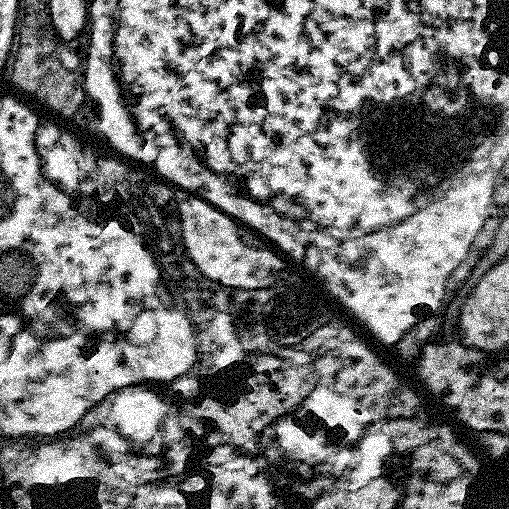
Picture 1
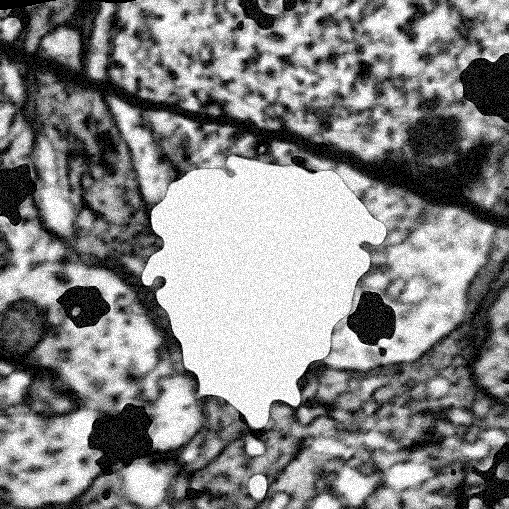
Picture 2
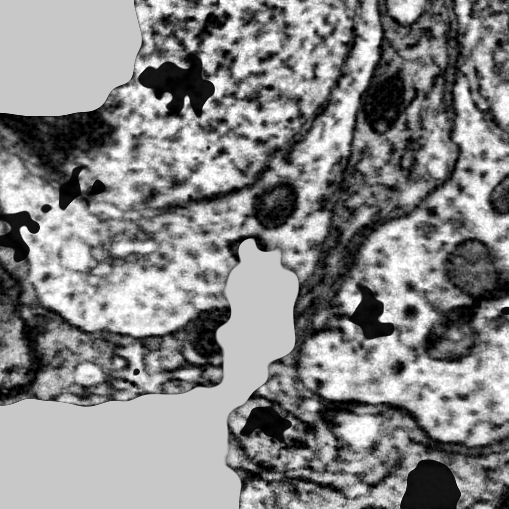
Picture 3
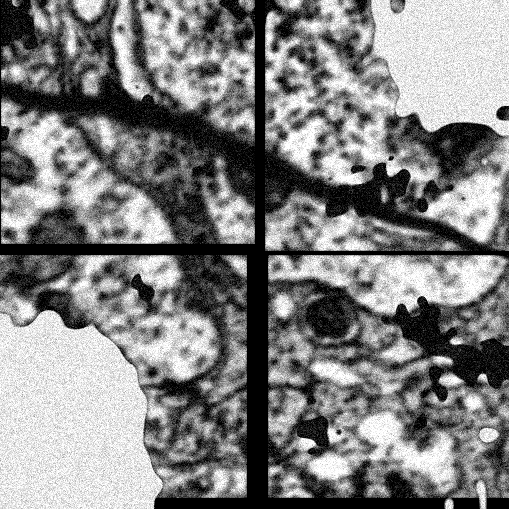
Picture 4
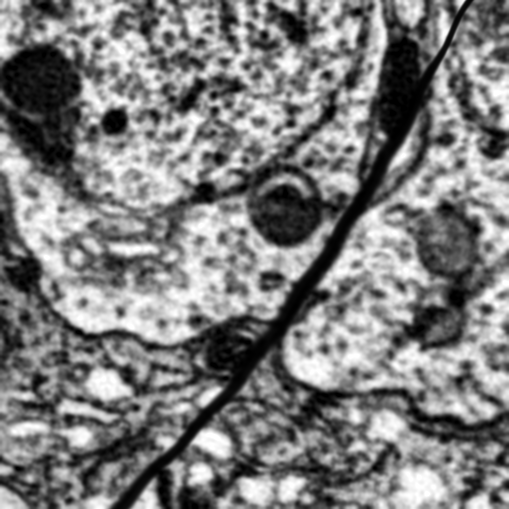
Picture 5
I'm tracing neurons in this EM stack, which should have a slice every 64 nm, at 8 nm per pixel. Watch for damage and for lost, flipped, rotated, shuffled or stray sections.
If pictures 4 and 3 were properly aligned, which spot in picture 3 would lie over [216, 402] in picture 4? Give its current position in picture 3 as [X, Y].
[301, 421]

